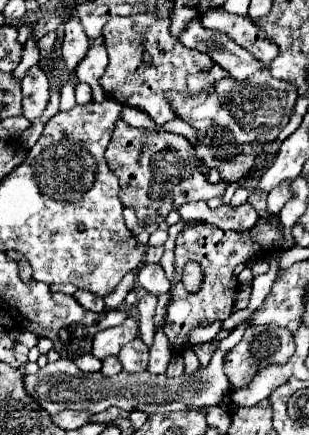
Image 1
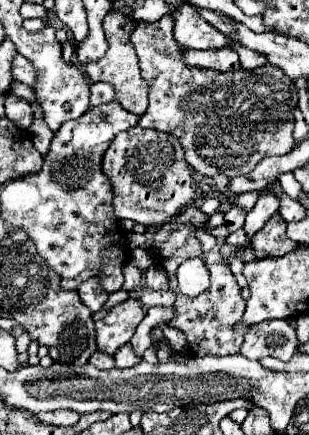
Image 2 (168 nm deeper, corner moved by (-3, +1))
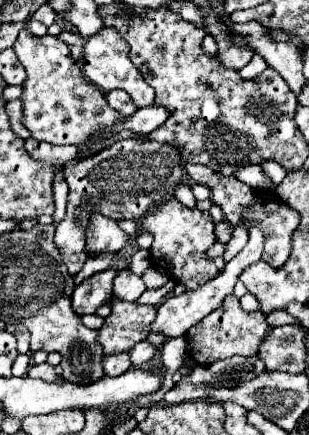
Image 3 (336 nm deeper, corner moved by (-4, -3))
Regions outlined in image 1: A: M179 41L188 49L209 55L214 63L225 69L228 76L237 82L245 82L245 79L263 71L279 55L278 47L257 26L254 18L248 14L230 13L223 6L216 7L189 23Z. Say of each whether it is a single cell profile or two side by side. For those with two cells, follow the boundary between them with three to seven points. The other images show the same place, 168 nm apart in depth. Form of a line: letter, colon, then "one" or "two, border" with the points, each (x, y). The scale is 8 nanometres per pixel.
A: two, border (200, 18), (200, 22), (205, 27), (225, 32), (266, 66)

